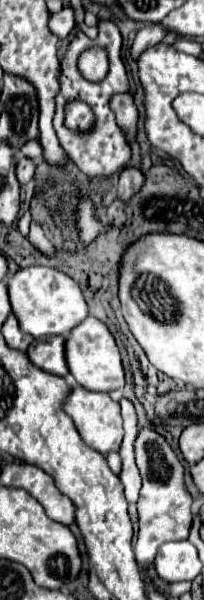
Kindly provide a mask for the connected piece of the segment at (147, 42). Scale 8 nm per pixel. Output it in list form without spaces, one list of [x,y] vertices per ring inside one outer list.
[[[152,24],[152,26],[142,28],[142,30],[136,34],[134,42],[132,42],[132,48],[130,48],[132,58],[138,62],[140,54],[142,54],[146,48],[150,48],[150,46],[162,42],[164,36],[166,36],[166,30],[164,30],[160,24]]]

